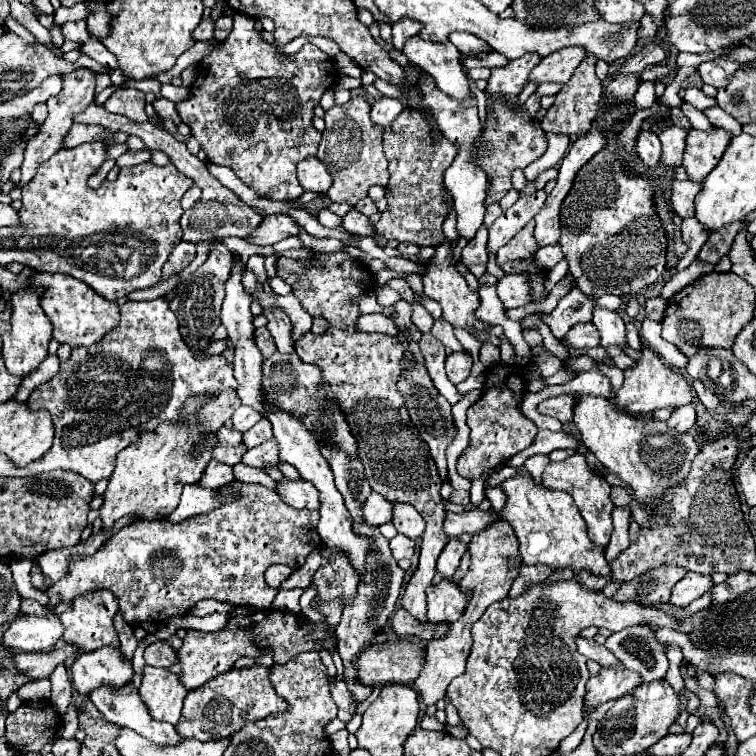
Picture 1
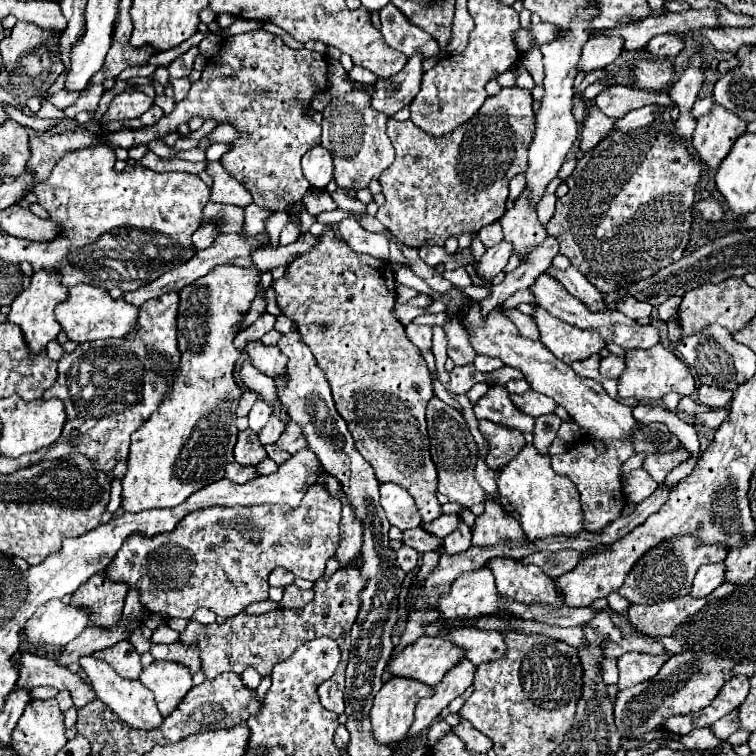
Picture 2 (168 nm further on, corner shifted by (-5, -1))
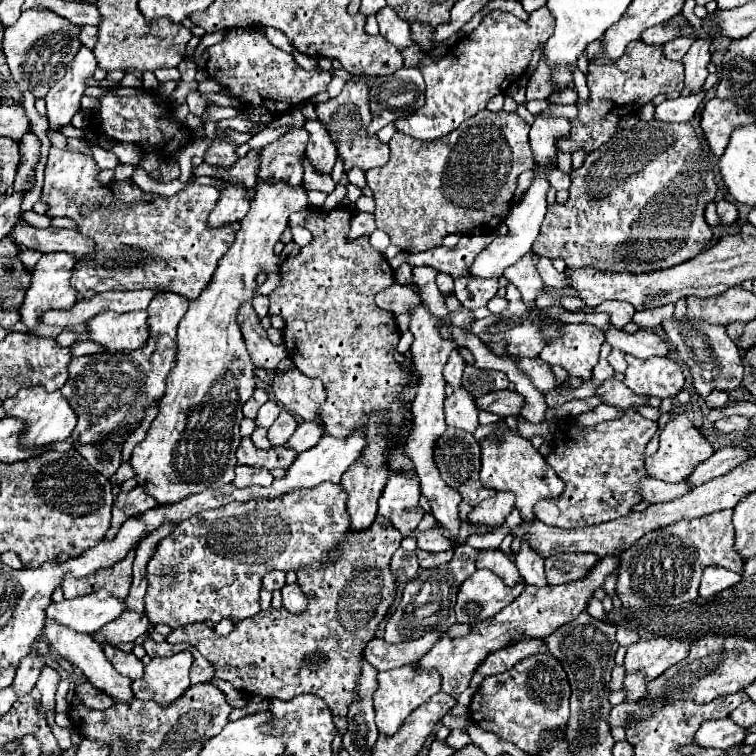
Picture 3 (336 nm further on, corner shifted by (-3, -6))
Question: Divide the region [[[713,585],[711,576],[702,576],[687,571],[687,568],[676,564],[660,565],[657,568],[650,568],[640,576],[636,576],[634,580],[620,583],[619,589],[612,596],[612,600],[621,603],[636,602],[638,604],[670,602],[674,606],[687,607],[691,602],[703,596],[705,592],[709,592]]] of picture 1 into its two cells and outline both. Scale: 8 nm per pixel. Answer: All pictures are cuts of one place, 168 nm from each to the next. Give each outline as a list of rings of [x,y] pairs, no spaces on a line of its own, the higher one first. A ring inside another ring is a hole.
[[[676,564],[660,565],[636,576],[634,580],[620,583],[612,600],[616,602],[667,603],[675,584],[687,574],[687,568]]]
[[[687,571],[687,574],[678,584],[675,584],[670,596],[670,603],[674,606],[687,607],[691,602],[703,596],[713,588],[711,576],[702,576],[695,572]]]

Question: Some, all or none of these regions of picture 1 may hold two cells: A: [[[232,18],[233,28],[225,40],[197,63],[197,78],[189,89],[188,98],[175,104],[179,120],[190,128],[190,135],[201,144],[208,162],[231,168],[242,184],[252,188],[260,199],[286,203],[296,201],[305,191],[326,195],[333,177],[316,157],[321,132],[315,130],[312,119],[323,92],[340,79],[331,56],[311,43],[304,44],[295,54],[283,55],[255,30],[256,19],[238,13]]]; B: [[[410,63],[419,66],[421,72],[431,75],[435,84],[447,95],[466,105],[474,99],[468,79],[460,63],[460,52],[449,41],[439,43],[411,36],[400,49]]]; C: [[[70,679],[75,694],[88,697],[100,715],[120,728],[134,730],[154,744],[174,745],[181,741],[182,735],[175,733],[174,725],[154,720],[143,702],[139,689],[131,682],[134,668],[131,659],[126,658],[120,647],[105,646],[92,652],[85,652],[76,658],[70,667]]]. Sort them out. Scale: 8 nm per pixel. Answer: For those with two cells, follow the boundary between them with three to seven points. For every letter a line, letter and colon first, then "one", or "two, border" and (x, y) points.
A: two, border (315, 157), (304, 157), (295, 166), (296, 177), (300, 185), (306, 190)
B: one
C: two, border (130, 681), (119, 686), (98, 685), (88, 696)

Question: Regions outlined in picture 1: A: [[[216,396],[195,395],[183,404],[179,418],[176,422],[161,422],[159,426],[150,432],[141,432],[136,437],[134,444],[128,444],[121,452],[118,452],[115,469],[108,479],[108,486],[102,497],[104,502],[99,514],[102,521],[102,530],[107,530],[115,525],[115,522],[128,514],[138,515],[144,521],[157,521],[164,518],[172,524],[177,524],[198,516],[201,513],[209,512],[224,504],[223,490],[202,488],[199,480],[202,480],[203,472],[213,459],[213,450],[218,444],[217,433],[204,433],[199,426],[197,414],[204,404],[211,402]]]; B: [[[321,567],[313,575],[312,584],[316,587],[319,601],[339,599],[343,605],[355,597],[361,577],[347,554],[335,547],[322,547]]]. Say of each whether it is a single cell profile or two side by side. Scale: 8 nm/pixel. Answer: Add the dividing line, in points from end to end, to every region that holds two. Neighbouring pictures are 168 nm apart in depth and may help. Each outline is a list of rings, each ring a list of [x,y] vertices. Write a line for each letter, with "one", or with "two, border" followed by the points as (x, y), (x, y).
A: two, border (198, 483), (187, 484), (181, 490), (178, 503), (169, 513), (162, 517)
B: one

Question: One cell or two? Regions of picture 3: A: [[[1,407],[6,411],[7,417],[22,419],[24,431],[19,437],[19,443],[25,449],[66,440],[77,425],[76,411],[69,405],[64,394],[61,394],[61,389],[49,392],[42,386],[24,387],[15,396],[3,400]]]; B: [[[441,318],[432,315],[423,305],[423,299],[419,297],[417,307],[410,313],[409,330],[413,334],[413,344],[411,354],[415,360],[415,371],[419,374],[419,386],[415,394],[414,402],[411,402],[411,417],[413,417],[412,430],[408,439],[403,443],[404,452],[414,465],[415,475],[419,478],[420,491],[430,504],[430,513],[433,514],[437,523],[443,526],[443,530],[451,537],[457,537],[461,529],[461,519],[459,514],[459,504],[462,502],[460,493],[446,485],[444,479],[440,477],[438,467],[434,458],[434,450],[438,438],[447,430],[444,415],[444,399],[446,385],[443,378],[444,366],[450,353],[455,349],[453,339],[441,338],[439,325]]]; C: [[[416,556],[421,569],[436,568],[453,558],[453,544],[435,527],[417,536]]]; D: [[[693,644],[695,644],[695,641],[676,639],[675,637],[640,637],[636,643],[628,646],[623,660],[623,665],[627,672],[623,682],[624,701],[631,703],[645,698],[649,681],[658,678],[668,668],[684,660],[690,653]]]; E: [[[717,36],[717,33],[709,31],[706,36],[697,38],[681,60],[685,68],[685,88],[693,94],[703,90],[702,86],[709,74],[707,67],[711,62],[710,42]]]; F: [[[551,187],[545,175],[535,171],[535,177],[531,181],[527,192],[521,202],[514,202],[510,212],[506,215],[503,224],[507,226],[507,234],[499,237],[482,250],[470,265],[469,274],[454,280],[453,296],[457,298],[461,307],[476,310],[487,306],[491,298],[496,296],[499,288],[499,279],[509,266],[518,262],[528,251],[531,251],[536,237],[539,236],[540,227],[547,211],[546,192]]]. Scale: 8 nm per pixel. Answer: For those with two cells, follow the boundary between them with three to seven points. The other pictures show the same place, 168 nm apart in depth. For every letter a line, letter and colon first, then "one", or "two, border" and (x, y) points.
A: one
B: one
C: two, border (417, 549), (424, 549), (430, 552), (452, 549)
D: two, border (627, 673), (639, 669), (649, 680)
E: one
F: two, border (464, 276), (482, 278), (499, 278)

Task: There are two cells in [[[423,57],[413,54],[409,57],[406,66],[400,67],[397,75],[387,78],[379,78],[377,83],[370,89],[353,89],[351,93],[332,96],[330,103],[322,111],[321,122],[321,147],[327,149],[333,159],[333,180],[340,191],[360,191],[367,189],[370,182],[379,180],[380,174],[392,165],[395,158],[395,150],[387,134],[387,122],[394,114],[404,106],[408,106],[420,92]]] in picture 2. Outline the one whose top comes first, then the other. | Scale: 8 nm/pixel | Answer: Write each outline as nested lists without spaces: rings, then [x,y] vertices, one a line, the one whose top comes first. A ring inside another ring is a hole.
[[[413,54],[397,75],[379,78],[371,87],[371,106],[375,111],[392,118],[404,106],[408,106],[420,92],[423,57]]]
[[[353,89],[351,93],[332,96],[330,103],[322,111],[321,122],[321,147],[327,149],[333,159],[333,180],[340,191],[360,191],[367,189],[370,182],[379,180],[380,174],[392,165],[395,158],[395,150],[387,134],[387,122],[389,117],[384,113],[375,111],[371,106],[370,89]]]

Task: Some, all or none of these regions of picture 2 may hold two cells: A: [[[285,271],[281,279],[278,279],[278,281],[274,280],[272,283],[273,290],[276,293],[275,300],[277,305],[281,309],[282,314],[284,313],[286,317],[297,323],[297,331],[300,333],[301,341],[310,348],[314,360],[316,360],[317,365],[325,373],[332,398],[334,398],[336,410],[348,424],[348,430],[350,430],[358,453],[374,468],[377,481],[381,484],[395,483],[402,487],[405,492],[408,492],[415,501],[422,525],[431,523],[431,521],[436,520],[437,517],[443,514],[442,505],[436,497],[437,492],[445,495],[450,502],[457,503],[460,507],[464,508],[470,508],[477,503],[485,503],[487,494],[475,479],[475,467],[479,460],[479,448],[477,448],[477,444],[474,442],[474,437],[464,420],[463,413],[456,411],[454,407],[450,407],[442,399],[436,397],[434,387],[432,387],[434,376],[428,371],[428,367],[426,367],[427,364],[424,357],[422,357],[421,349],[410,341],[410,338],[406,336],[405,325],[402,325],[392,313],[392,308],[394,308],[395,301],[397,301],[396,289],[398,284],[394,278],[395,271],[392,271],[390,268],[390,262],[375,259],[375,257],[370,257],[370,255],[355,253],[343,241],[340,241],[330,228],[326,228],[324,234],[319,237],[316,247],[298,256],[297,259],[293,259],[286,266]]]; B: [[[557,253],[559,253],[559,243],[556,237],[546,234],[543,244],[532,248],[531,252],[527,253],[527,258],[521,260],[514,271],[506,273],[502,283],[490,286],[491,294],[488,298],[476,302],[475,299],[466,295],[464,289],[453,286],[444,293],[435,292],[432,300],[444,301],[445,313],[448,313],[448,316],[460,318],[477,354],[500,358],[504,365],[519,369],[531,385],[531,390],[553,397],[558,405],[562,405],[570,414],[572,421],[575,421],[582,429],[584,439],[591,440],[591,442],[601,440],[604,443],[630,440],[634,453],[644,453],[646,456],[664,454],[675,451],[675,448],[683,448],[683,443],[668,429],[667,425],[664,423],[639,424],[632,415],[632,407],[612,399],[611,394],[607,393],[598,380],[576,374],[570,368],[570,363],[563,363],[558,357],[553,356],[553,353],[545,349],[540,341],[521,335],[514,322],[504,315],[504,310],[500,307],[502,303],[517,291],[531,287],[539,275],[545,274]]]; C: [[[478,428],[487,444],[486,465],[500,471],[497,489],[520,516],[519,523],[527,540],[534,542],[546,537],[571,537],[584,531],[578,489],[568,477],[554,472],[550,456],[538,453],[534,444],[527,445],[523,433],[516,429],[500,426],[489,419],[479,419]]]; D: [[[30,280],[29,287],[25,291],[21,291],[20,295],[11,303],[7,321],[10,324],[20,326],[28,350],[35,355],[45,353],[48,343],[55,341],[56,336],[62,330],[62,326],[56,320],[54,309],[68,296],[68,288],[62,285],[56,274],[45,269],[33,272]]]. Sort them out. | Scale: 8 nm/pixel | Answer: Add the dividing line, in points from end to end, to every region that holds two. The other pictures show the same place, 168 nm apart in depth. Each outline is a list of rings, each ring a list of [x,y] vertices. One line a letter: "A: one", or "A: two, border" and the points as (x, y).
A: two, border (434, 395), (425, 405), (424, 415), (429, 452), (437, 471), (437, 491)
B: two, border (479, 302), (481, 311), (484, 314), (495, 307), (500, 308)
C: two, border (526, 445), (512, 458), (500, 471)
D: one

